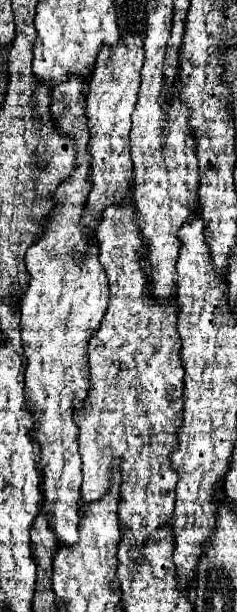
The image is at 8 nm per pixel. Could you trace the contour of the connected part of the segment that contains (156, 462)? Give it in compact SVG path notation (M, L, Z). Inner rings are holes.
M129 196L129 202L125 206L111 206L109 210L105 210L103 220L95 232L95 238L99 242L99 262L105 270L105 276L109 280L109 308L101 320L99 330L91 336L89 340L89 390L87 390L87 398L85 400L73 400L75 404L75 420L79 424L79 452L83 458L83 484L81 484L81 504L87 506L91 502L101 500L107 490L113 484L113 462L119 460L119 468L117 472L121 474L121 482L119 482L119 522L121 522L121 530L129 532L129 540L135 548L141 548L147 538L151 538L155 532L159 532L163 526L169 526L173 520L173 508L175 508L175 484L177 484L177 474L173 472L167 456L173 450L173 440L175 440L175 432L177 426L181 424L181 360L179 360L179 348L181 348L181 340L177 336L177 310L175 310L175 300L173 304L169 304L169 308L153 308L155 304L149 304L149 300L145 300L145 272L141 272L139 260L141 260L141 252L145 252L145 246L141 244L141 238L137 236L137 232L133 232L133 202Z

